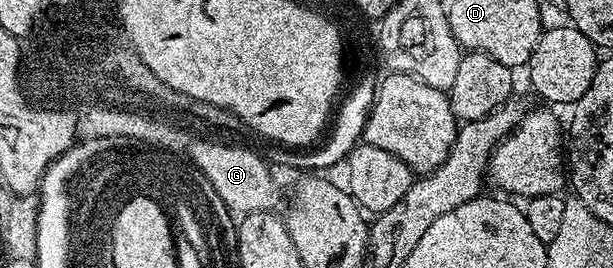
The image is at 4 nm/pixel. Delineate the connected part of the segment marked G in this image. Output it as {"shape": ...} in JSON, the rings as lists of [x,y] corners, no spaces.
{"shape":[[[206,141],[189,155],[195,163],[196,171],[212,183],[224,205],[234,213],[251,211],[270,211],[274,203],[274,179],[266,168],[266,163],[254,151],[246,147],[229,147],[226,143]]]}

